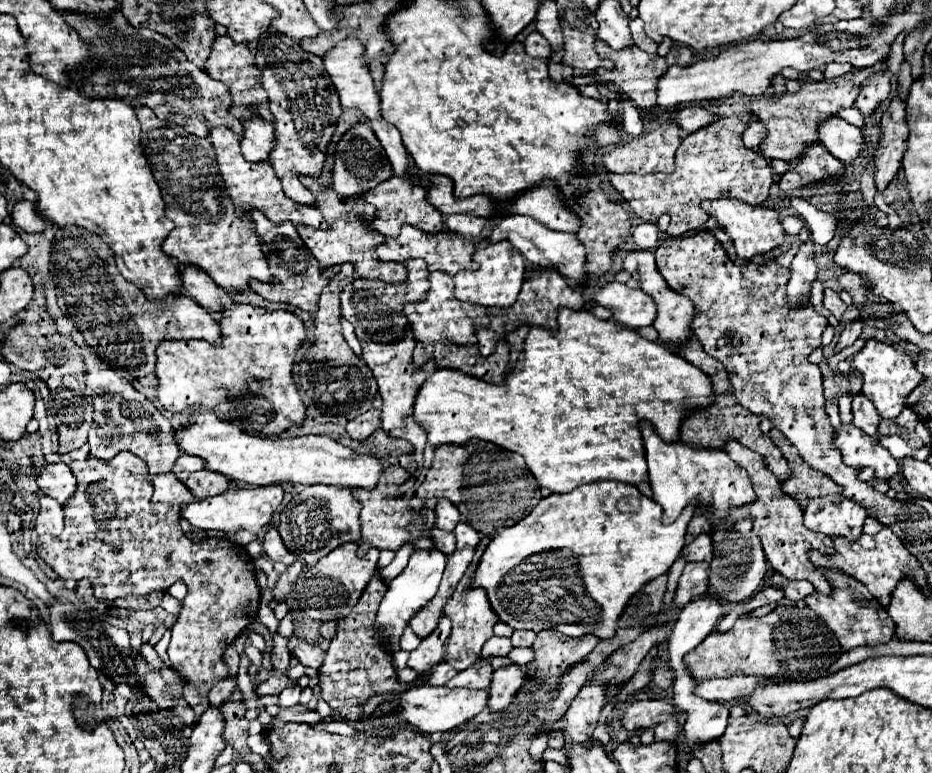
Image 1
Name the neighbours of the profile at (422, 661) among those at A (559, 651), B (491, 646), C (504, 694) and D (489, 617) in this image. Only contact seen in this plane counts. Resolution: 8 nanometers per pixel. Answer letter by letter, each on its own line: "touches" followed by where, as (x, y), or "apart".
A: apart
B: apart
C: apart
D: touches (449, 634)

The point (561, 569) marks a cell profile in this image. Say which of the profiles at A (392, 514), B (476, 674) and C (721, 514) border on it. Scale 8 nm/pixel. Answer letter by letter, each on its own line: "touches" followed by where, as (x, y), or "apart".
A: apart
B: apart
C: touches (678, 515)

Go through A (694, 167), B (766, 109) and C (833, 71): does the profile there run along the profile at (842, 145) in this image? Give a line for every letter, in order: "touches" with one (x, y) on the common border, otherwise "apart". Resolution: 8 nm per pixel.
A: apart
B: touches (819, 122)
C: apart

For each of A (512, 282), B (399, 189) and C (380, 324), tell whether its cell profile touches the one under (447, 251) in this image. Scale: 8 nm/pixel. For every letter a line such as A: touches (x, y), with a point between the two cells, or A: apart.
A: touches (472, 255)
B: touches (415, 227)
C: touches (421, 259)

